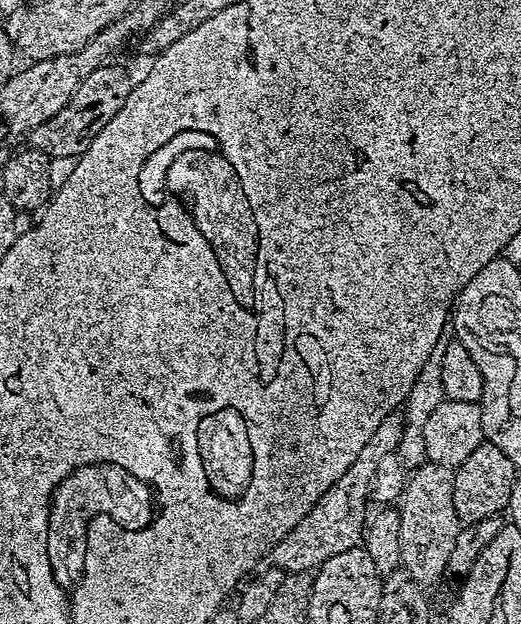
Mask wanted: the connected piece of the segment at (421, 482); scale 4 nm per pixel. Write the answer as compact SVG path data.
M424 463L410 474L401 496L403 506L400 504L397 510L401 519L402 568L423 587L430 587L439 576L447 573L449 555L453 551L453 543L457 543L461 526L453 503L454 487L452 469Z

